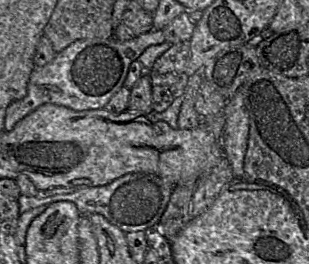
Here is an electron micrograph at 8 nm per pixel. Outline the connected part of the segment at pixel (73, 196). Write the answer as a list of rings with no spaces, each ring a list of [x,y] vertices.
[[[130,173],[107,185],[79,188],[69,194],[56,194],[47,197],[26,196],[21,194],[16,200],[20,208],[18,224],[21,221],[22,215],[31,209],[49,205],[54,202],[68,201],[73,202],[77,206],[82,216],[97,213],[105,217],[111,224],[117,226],[125,233],[136,231],[145,232],[148,228],[159,224],[174,188],[175,185],[171,181],[163,180],[156,175]]]

